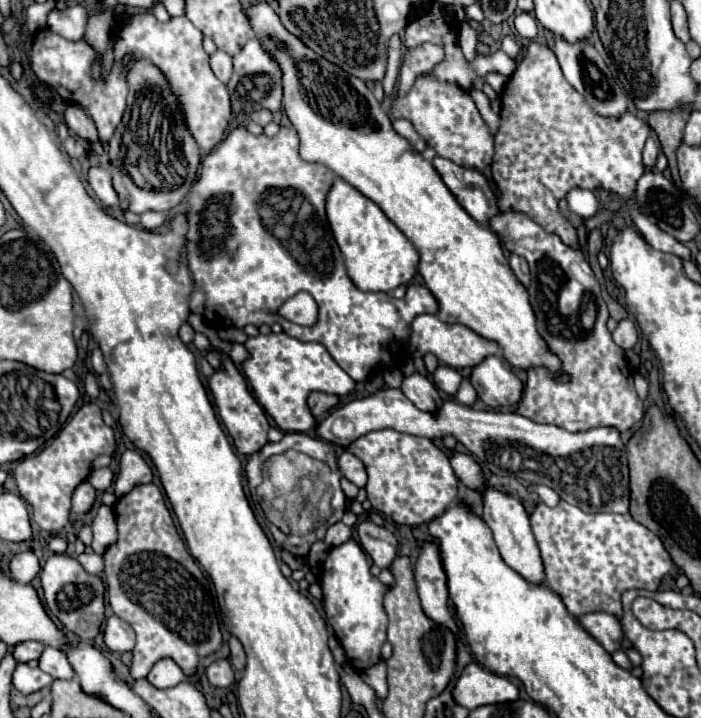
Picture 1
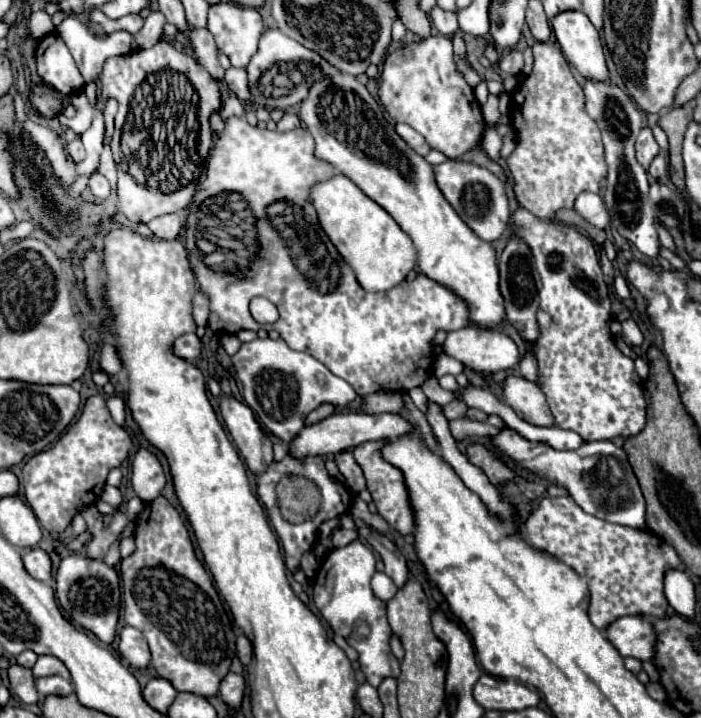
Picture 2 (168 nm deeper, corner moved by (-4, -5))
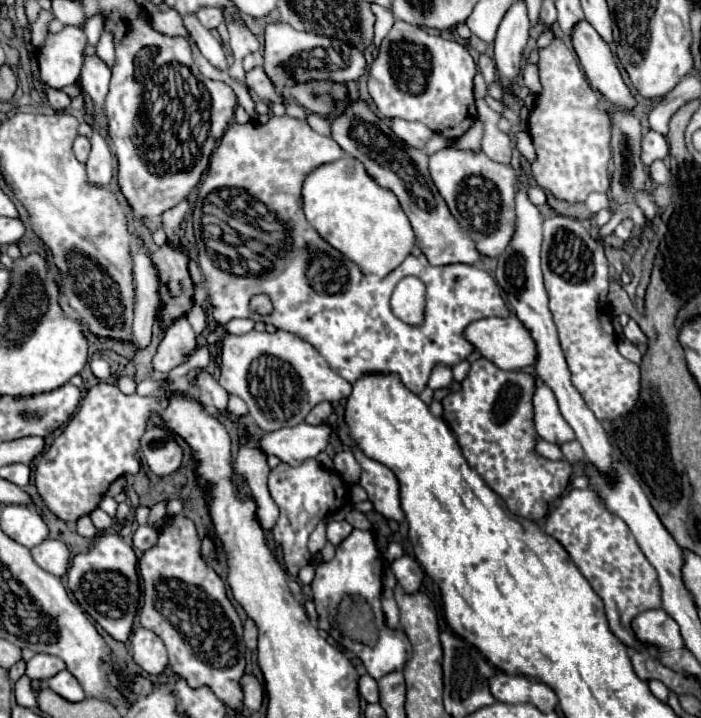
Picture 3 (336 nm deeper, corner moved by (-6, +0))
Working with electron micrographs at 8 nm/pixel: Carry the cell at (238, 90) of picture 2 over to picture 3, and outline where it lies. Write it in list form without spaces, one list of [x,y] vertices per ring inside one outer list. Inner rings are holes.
[[[255,67],[251,71],[245,73],[245,85],[247,89],[251,89],[253,93],[257,93],[263,101],[275,103],[275,101],[283,101],[283,97],[275,91],[275,87],[269,83],[269,77],[265,75],[265,71],[261,67]]]

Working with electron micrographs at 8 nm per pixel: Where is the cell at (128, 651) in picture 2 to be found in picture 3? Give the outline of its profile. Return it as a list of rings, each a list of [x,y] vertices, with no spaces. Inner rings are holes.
[[[139,627],[139,629],[133,629],[129,641],[131,641],[133,661],[143,671],[151,675],[161,675],[169,663],[165,655],[165,645],[161,643],[161,639],[153,631]]]

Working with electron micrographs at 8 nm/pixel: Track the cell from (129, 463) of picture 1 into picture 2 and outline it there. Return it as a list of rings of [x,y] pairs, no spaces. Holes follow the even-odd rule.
[[[139,448],[139,452],[135,454],[135,460],[133,460],[135,494],[141,500],[151,502],[161,494],[163,486],[165,486],[165,472],[163,472],[159,458],[153,452],[149,452],[147,448]]]

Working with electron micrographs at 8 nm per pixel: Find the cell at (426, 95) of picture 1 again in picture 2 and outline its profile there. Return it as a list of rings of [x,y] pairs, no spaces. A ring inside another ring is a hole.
[[[429,36],[419,42],[391,50],[381,66],[377,94],[395,122],[405,122],[425,136],[427,144],[449,158],[479,146],[483,134],[483,114],[473,88],[465,82],[453,60],[453,44],[447,36]]]

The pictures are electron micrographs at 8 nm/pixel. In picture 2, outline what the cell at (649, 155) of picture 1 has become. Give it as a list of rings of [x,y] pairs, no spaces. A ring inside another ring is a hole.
[[[659,154],[653,162],[651,162],[651,166],[649,166],[649,176],[653,176],[653,178],[659,178],[661,174],[667,174],[667,160],[665,160],[665,156],[663,154]]]

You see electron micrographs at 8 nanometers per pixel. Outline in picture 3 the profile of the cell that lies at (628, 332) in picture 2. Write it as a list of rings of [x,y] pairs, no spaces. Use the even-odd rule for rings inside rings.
[[[629,319],[629,323],[623,327],[623,335],[625,335],[631,343],[635,343],[635,345],[641,345],[641,343],[647,341],[647,337],[643,335],[643,331],[639,329],[639,325],[637,325],[633,319]]]

